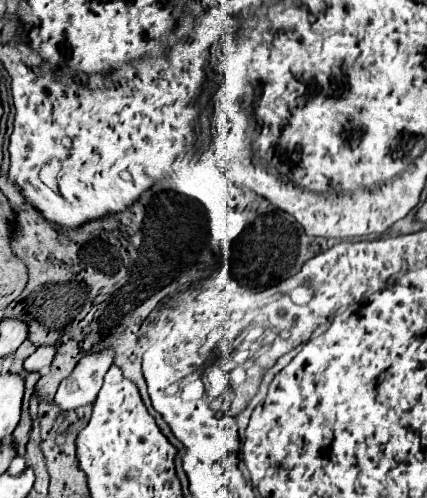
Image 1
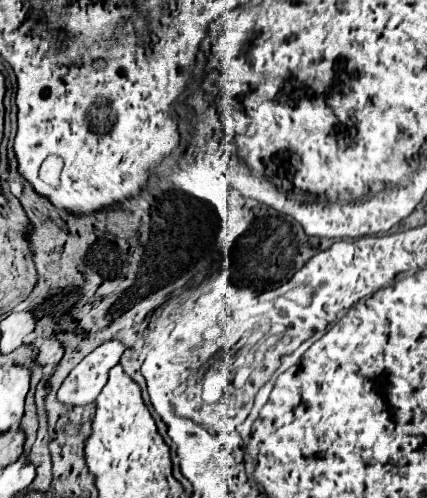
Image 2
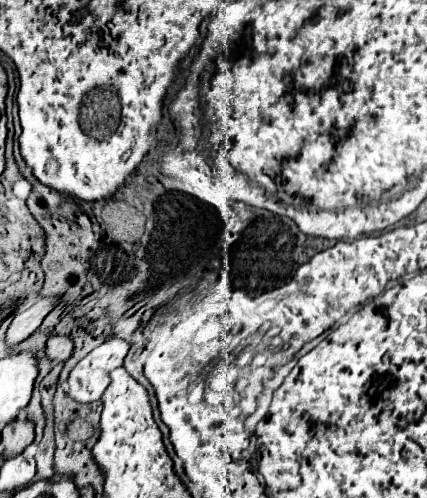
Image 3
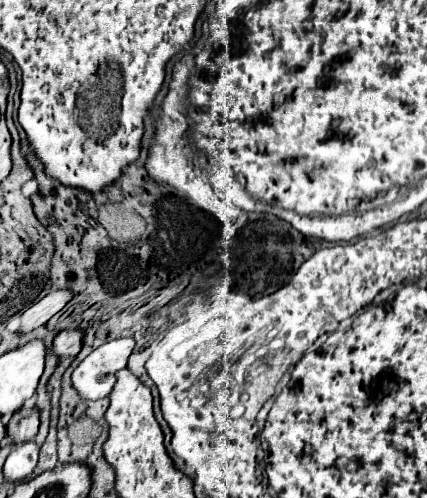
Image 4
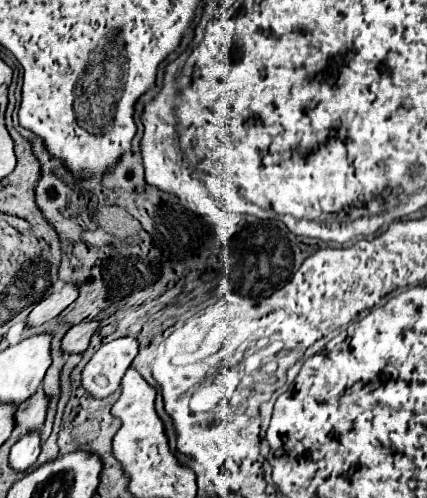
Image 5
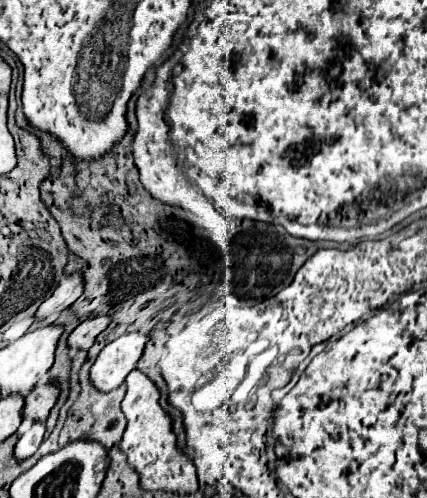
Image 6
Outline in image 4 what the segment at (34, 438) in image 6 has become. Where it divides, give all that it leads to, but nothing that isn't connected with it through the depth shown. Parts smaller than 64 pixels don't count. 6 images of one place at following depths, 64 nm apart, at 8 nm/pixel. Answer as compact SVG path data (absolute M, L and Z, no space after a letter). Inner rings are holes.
M34 440L16 444L4 464L6 480L18 482L18 480L28 478L36 466L36 462L38 462L38 444Z

